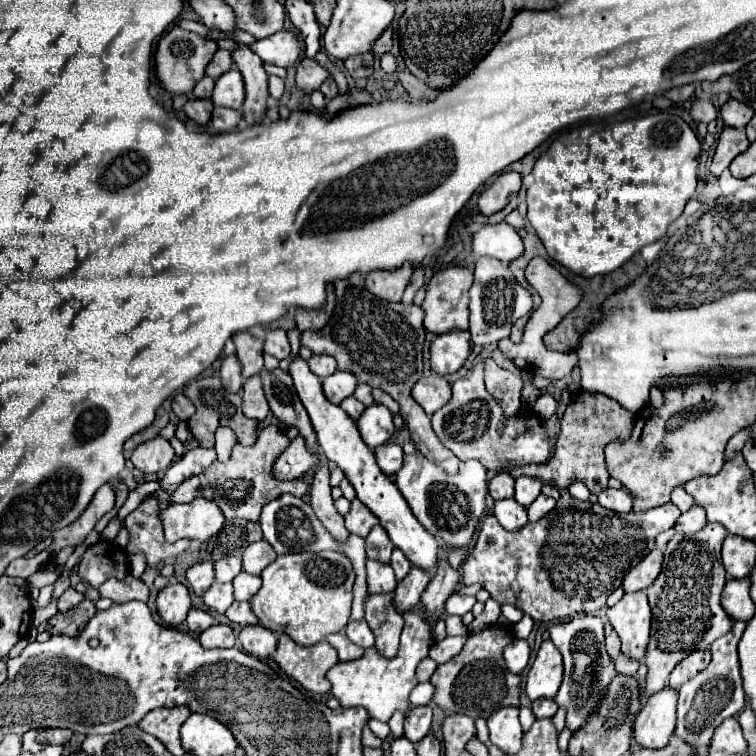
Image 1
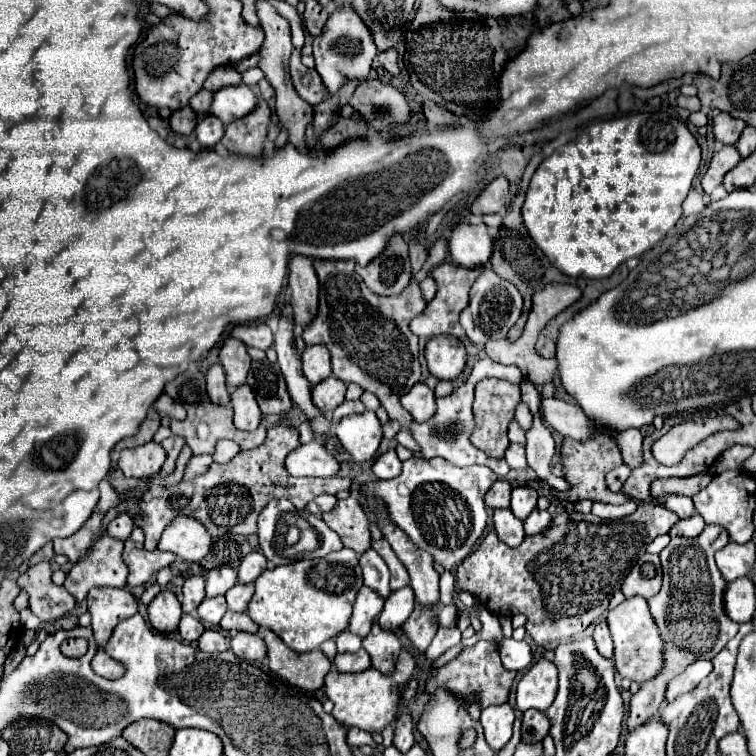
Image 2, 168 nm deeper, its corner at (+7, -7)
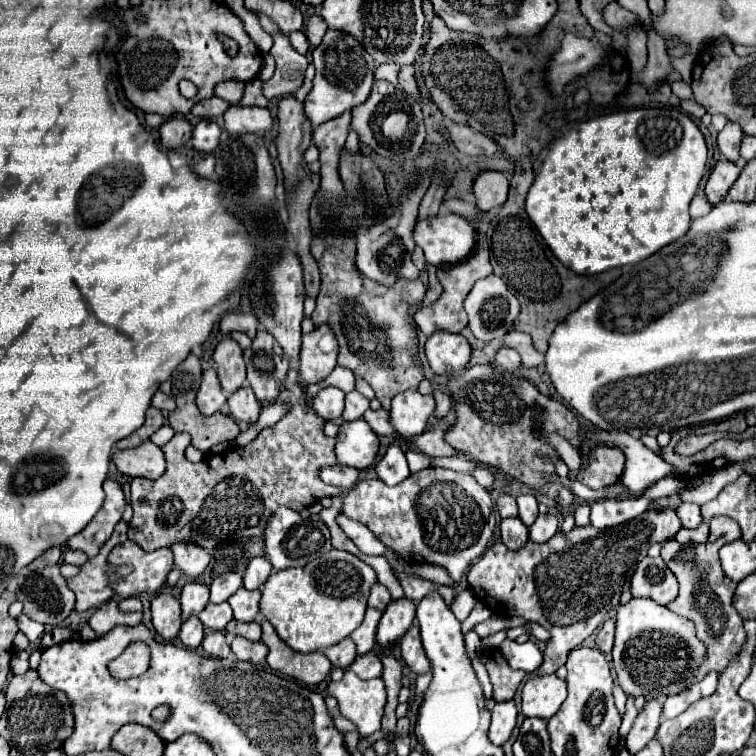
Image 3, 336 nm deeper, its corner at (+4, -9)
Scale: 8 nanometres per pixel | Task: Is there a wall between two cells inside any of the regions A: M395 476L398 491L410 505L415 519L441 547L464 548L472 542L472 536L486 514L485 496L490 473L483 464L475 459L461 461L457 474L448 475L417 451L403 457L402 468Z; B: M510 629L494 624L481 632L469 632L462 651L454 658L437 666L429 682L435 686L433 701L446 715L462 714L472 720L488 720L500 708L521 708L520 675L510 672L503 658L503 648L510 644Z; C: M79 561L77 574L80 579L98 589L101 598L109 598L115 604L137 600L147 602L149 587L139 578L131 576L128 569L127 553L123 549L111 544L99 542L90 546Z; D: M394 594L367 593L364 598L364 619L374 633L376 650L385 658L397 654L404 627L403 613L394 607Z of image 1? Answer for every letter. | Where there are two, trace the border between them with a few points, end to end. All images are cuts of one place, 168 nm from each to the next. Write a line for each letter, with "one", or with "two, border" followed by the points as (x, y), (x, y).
A: one
B: one
C: two, border (129, 573), (121, 579), (115, 577), (108, 578), (97, 588)
D: one

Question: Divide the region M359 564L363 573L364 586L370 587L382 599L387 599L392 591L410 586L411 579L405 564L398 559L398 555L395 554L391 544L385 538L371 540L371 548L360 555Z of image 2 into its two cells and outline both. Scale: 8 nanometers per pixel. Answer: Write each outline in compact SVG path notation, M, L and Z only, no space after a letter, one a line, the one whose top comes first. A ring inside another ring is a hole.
M384 539L371 540L371 548L375 549L390 572L390 589L397 591L406 586L410 586L410 576L405 564L398 559L398 555L393 551L391 544Z
M373 548L360 555L359 564L362 569L364 586L370 587L376 595L387 599L391 594L390 572L384 559Z

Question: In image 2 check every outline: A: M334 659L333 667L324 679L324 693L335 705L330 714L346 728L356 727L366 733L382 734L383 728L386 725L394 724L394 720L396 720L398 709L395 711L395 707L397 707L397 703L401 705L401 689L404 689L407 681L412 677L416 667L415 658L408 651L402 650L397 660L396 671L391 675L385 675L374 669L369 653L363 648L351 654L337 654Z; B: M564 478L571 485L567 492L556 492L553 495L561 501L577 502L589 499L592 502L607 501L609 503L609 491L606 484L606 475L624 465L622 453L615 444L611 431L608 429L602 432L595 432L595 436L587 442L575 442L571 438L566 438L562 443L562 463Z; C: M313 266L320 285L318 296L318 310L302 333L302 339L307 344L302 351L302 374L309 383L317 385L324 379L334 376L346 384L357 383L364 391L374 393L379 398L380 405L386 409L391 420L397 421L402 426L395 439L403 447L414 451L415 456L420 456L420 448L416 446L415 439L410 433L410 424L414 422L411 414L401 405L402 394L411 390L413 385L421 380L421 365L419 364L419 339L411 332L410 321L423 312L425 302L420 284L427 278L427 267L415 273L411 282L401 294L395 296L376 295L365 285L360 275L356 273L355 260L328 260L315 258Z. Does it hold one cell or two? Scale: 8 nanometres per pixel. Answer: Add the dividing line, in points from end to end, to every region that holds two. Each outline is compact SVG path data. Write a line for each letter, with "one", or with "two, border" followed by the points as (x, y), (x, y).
A: two, border (333, 667), (341, 672), (351, 673), (357, 673), (371, 667)
B: one
C: two, border (307, 345), (321, 343), (326, 347), (329, 352), (332, 375)

